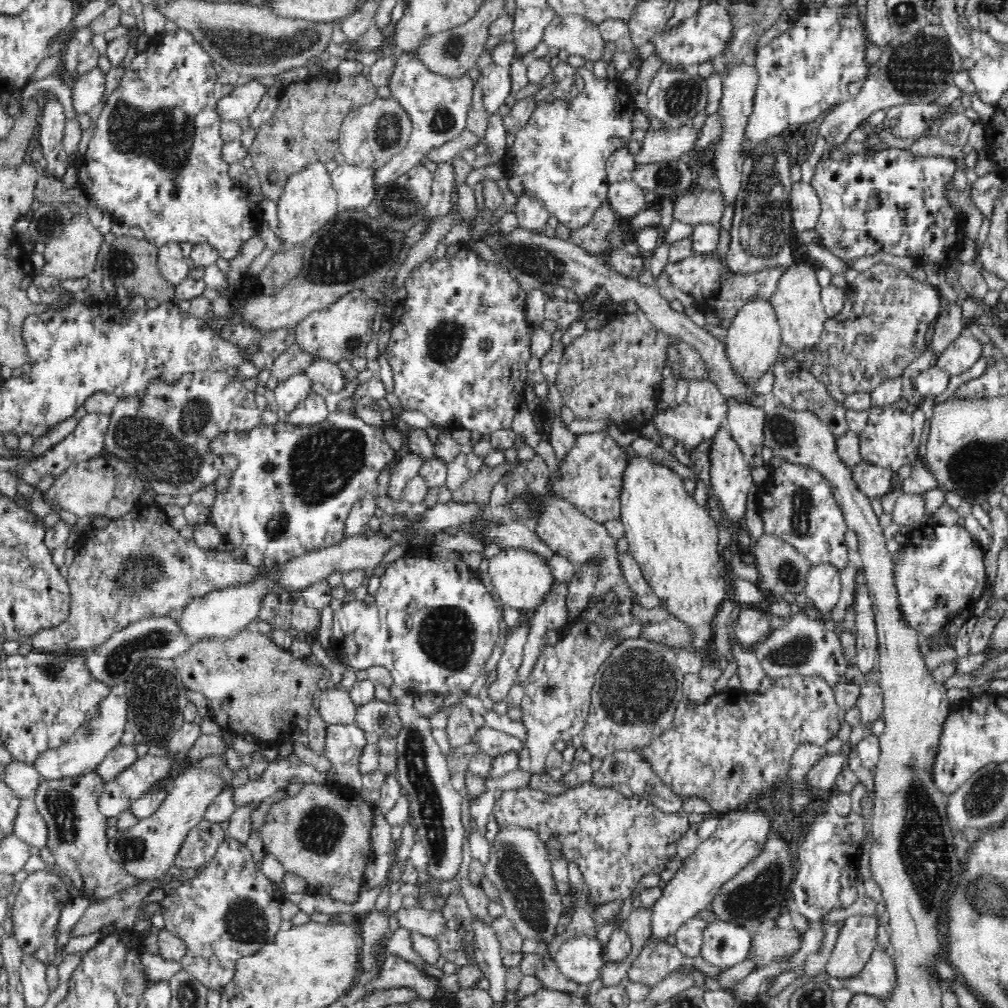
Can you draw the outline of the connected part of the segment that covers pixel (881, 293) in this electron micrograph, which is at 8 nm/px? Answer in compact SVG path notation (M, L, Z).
M876 263L866 271L859 273L855 280L847 283L844 309L836 316L827 318L821 341L805 353L804 363L812 376L819 380L828 394L837 401L856 392L872 392L883 380L900 377L904 369L928 348L926 336L930 324L941 314L940 294L936 287L926 280L920 282L910 276L906 270L892 272L892 266Z

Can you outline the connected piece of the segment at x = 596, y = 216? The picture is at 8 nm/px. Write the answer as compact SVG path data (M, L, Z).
M603 204L593 214L588 224L577 229L571 229L571 243L582 247L585 251L602 258L606 252L612 250L612 244L608 240L608 234L614 230L619 214L610 204Z

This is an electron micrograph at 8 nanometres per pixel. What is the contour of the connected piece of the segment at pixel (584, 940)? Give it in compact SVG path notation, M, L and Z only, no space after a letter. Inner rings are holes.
M582 935L564 941L553 959L564 976L586 987L601 976L603 952L596 936Z

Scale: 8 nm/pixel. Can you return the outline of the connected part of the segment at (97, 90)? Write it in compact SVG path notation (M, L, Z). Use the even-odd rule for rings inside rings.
M98 68L78 76L70 83L72 105L77 113L88 113L98 105L105 92L105 74Z

